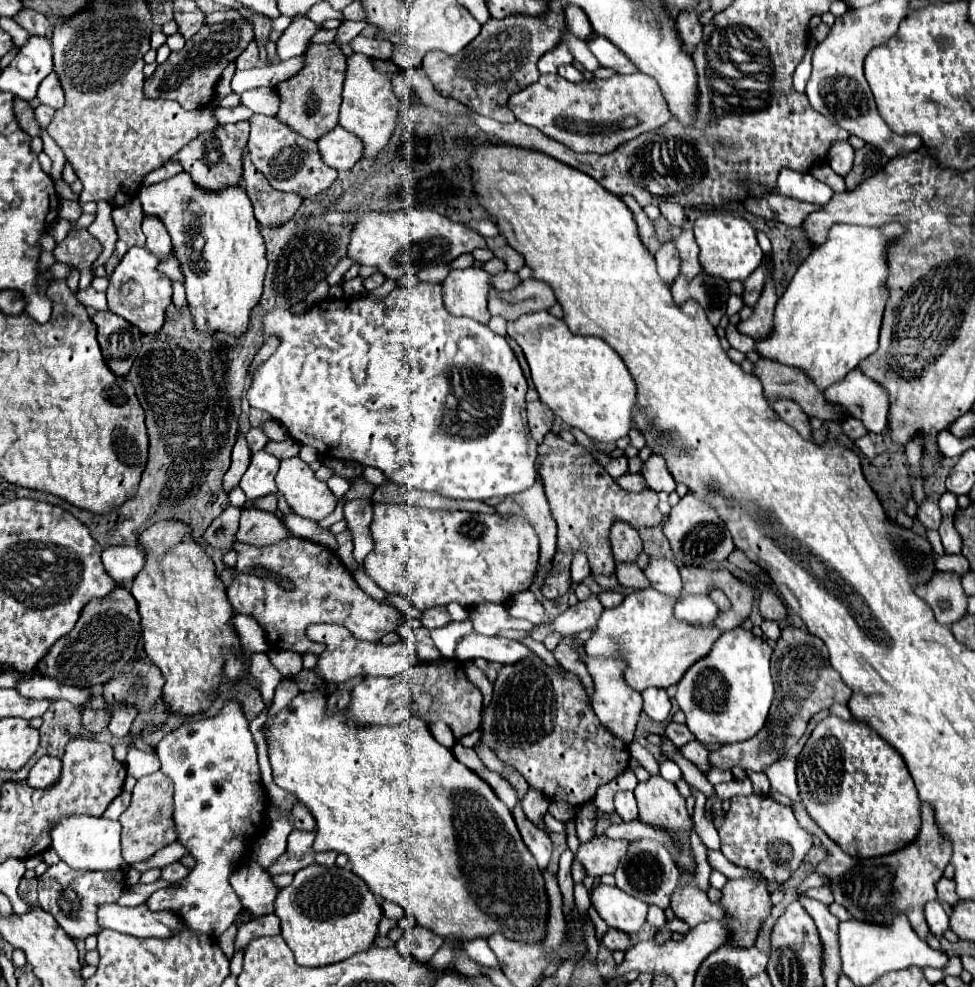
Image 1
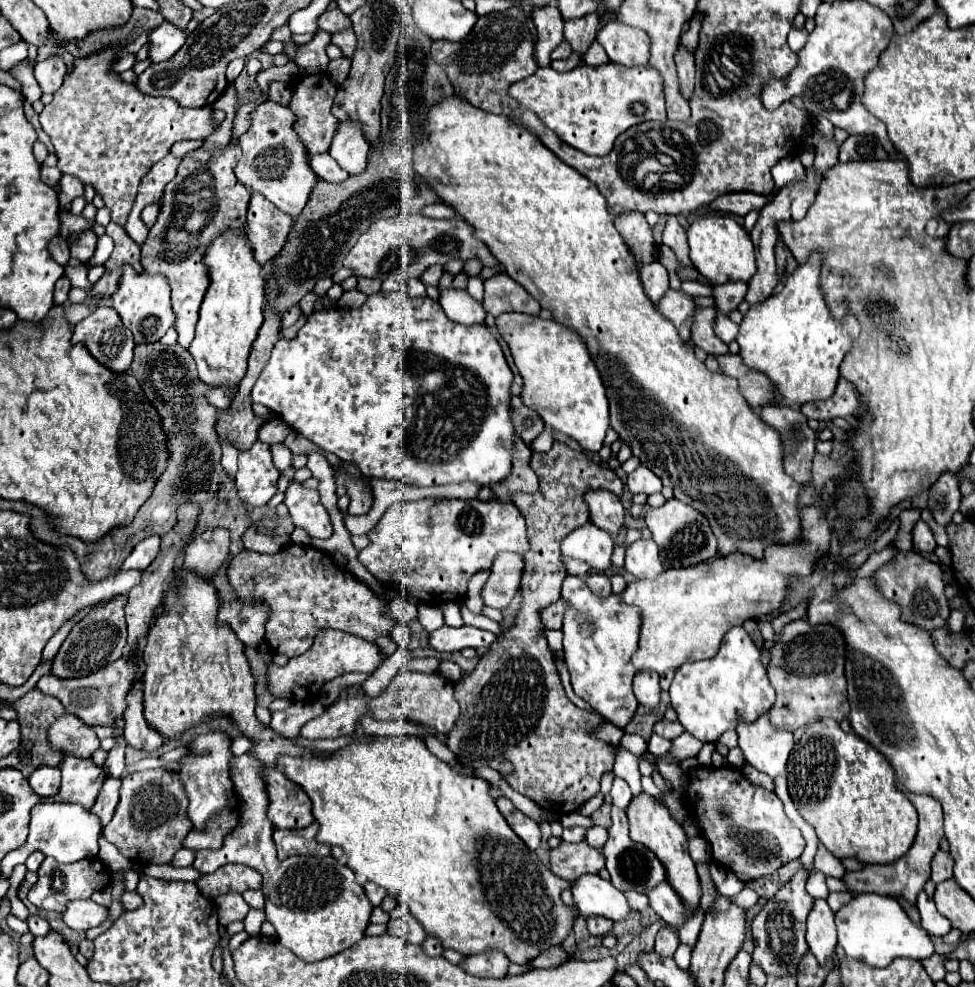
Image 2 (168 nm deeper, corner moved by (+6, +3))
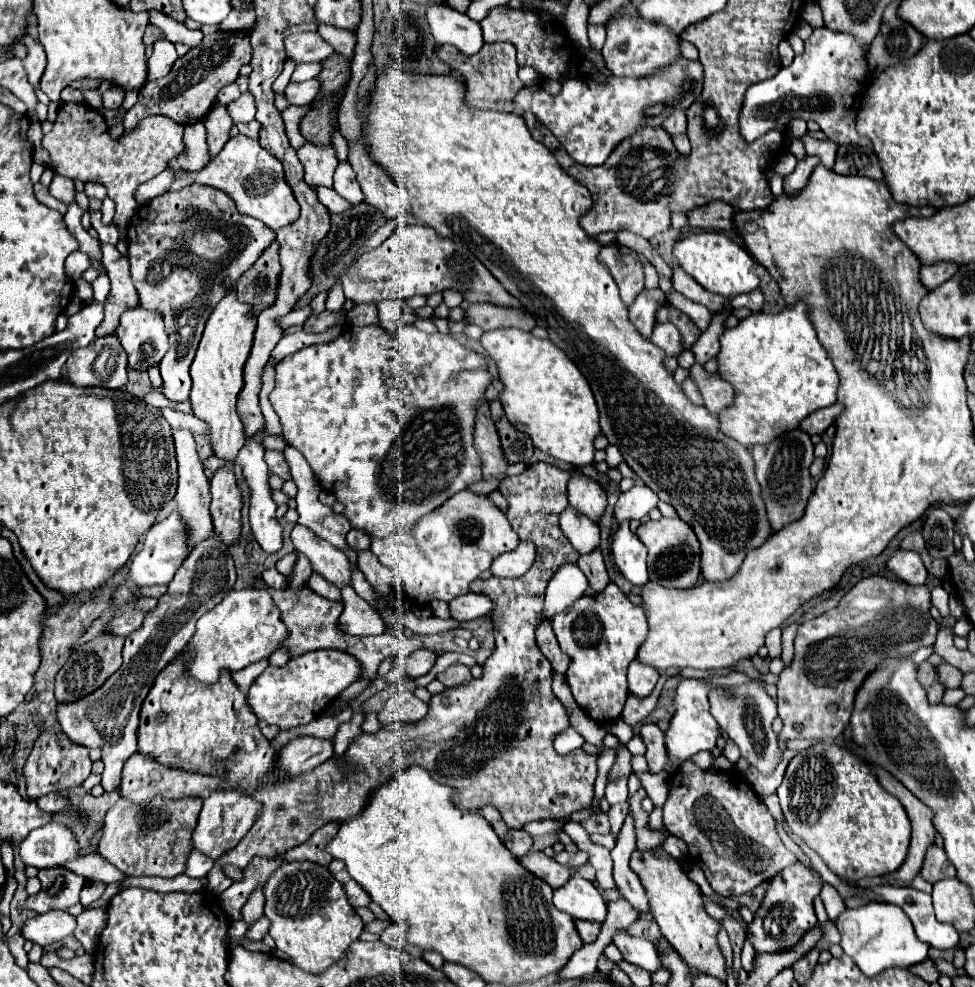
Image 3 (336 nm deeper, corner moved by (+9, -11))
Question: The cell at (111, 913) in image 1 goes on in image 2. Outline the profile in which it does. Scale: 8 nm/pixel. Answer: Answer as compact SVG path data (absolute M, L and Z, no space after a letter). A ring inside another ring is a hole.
M74 900L68 904L62 918L74 930L88 930L104 924L110 918L110 910L94 900Z

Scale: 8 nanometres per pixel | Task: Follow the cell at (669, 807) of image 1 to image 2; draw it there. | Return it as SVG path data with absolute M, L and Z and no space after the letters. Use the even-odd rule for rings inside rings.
M646 792L634 796L626 812L628 812L628 820L630 820L630 838L634 842L646 844L660 858L660 862L668 868L668 882L672 884L672 888L680 894L680 898L684 898L684 902L692 910L698 908L702 890L700 890L694 862L688 854L688 836L684 832L684 828L680 826L680 822L670 814L670 810L666 808L666 804L660 798L654 798Z

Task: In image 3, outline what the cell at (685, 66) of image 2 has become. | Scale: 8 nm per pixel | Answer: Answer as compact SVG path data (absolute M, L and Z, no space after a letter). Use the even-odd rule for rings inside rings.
M683 110L673 112L673 114L665 120L665 124L663 124L663 130L665 130L671 138L677 136L677 134L683 134L685 128L687 128L687 118L685 118L685 112L683 112Z

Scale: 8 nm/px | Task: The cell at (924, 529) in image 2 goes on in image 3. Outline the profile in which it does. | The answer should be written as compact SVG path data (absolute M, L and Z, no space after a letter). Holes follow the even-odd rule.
M911 550L895 552L889 558L887 568L891 568L897 574L897 578L905 580L907 584L925 584L927 580L927 570L921 562L921 556Z

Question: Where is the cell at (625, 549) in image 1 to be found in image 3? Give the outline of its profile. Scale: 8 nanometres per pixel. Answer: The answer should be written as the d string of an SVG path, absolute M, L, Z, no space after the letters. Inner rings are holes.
M573 468L569 484L567 484L567 494L569 494L571 506L575 510L585 514L593 522L599 522L603 518L603 512L607 506L607 496L605 496L603 488L597 484L597 480L583 474L581 468Z

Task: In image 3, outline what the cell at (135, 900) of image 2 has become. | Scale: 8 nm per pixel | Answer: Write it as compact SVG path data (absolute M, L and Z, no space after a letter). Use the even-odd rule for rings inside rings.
M97 908L97 910L87 910L79 916L75 916L77 928L73 936L81 942L81 946L87 950L87 954L93 954L99 944L99 936L103 928L107 926L107 910Z

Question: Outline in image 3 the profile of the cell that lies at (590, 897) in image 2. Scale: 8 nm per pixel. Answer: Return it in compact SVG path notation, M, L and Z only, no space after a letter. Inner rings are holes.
M573 872L567 884L553 892L553 904L559 910L579 920L605 922L605 916L607 916L607 906L605 906L603 896L579 872Z

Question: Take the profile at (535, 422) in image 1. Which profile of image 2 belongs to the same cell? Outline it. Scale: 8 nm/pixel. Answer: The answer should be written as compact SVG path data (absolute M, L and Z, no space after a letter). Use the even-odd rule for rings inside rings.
M512 396L510 414L512 414L512 422L518 436L524 440L526 446L530 446L534 438L544 430L544 420L532 408L524 406L520 396Z

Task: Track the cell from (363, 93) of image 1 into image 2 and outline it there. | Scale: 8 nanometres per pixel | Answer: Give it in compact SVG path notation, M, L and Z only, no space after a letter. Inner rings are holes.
M340 122L330 154L348 174L360 174L366 168L366 158L370 154L370 142L364 138L364 126L360 126L360 122Z

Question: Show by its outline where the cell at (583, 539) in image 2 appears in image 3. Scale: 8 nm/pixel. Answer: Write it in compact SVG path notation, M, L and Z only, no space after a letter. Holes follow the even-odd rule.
M573 506L559 516L559 528L579 554L589 554L599 544L599 526L581 516Z

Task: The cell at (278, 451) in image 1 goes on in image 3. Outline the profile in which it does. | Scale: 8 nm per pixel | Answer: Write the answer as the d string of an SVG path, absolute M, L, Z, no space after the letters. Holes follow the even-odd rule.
M267 450L265 452L265 462L269 466L269 472L281 476L283 480L291 478L291 468L289 468L283 452L279 452L279 450Z

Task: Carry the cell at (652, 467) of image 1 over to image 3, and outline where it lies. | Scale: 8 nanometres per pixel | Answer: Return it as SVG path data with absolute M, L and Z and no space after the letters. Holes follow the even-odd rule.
M635 484L629 492L623 492L615 504L615 520L617 522L625 522L625 520L641 520L643 516L649 514L651 508L657 506L657 494L643 486L643 484Z

